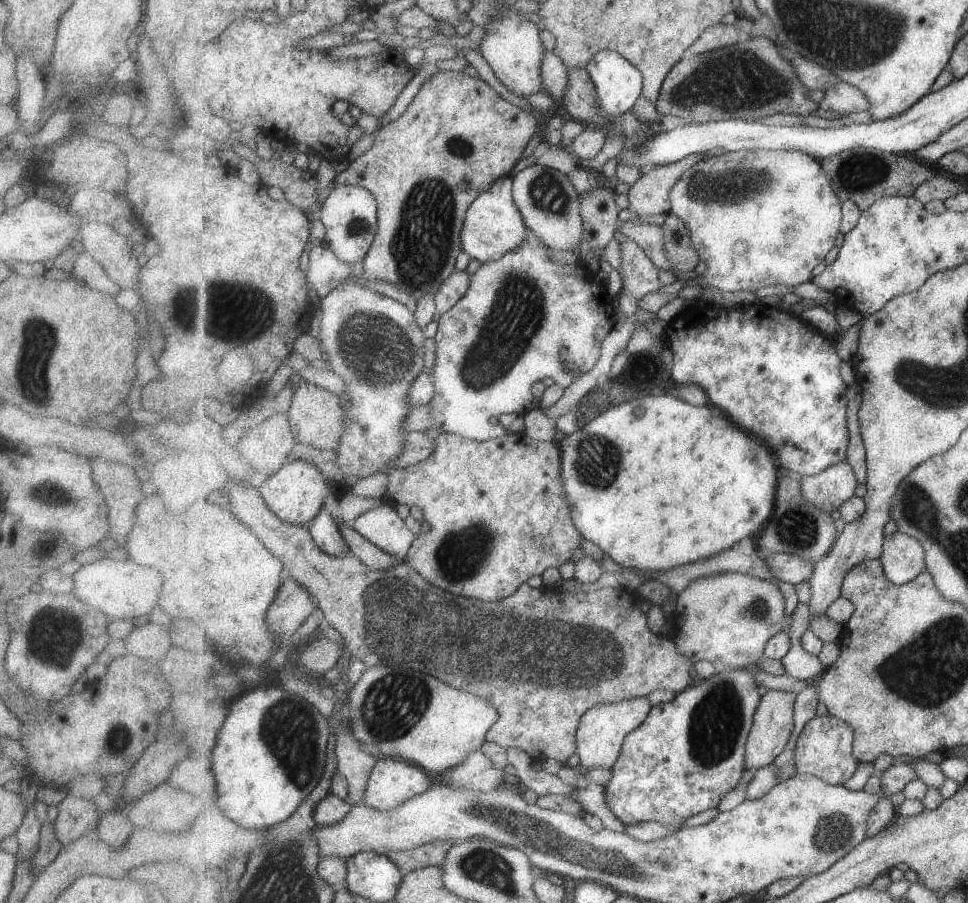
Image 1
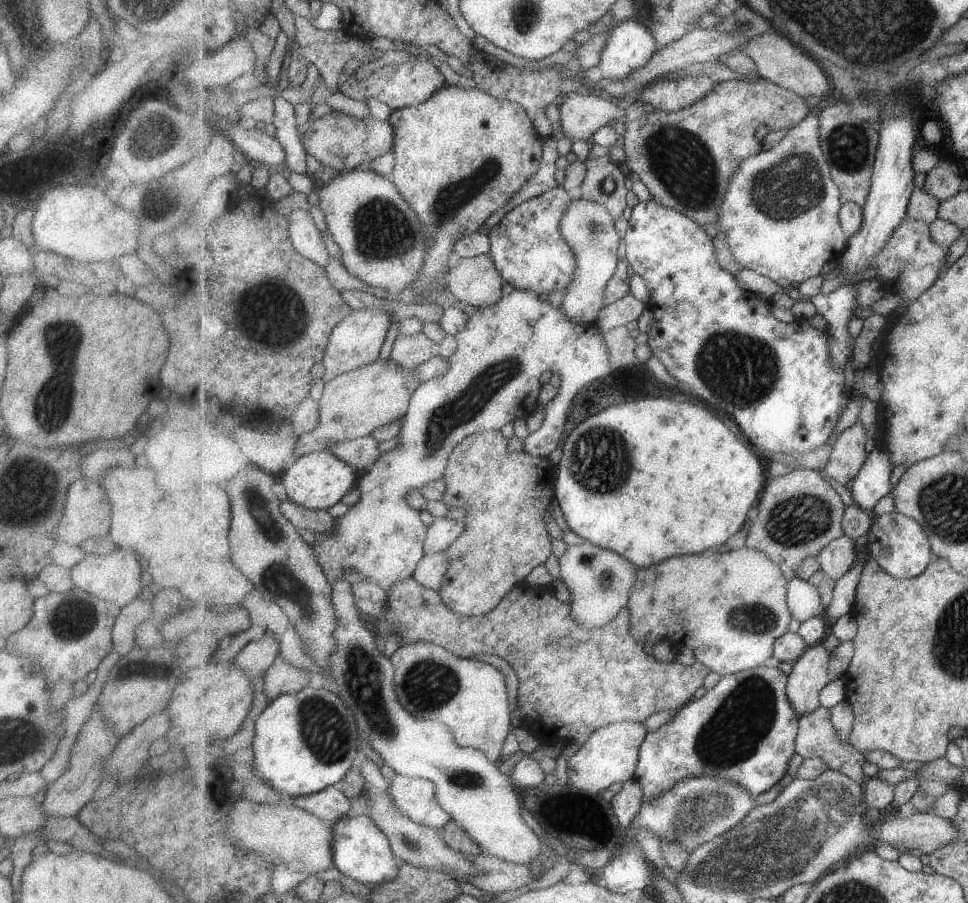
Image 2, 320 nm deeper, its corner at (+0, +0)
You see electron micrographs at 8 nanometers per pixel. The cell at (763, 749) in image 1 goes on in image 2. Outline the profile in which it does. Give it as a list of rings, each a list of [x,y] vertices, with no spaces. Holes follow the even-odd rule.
[[[819,641],[808,647],[793,663],[788,695],[799,716],[816,711],[821,706],[821,691],[833,679],[830,675],[831,662],[831,651],[823,646],[823,641]]]

